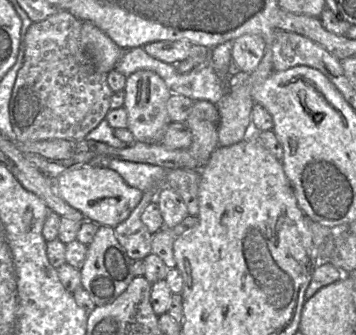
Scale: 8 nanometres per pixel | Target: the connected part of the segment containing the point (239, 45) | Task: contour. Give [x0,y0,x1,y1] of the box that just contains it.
[231,34,265,74]

